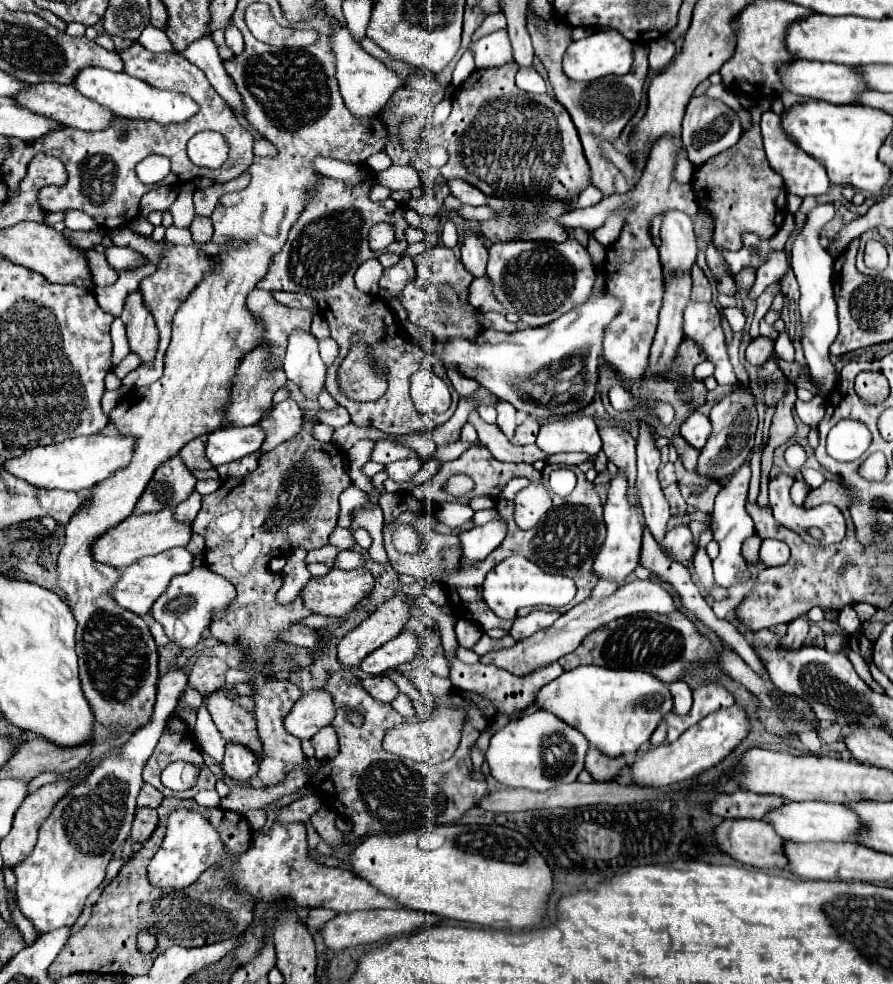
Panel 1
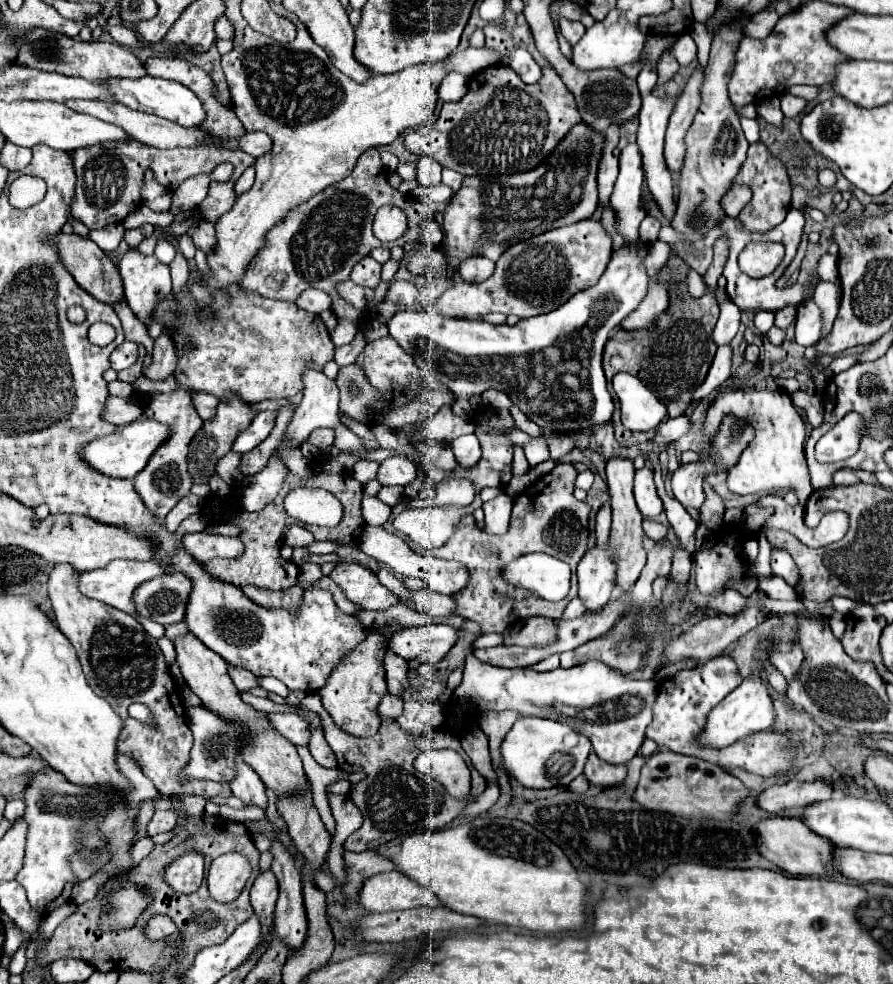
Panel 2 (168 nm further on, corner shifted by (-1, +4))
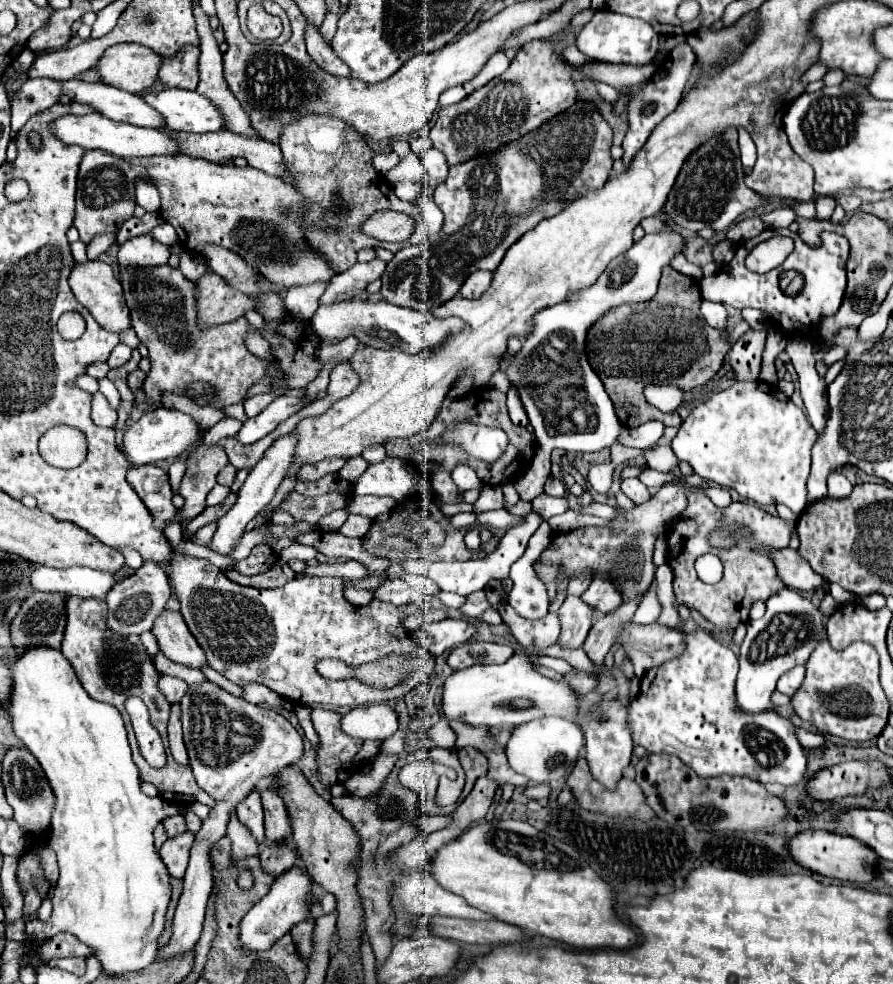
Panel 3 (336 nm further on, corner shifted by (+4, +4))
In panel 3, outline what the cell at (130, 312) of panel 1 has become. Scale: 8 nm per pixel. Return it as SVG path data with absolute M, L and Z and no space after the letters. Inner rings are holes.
M137 236L119 248L119 268L149 268L163 266L169 258L169 248L155 242L151 236Z

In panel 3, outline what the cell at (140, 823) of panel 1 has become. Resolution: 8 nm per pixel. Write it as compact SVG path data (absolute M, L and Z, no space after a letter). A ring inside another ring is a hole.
M169 816L163 820L163 826L165 826L165 832L167 836L177 836L181 832L185 832L185 818L183 816Z

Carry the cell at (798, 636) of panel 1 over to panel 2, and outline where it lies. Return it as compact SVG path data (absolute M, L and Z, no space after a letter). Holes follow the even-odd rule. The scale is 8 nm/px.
M796 644L796 648L794 648L792 652L786 652L786 654L782 654L782 652L772 652L770 658L772 658L776 670L778 670L786 680L792 680L792 678L796 676L796 672L798 672L802 660L804 660L804 654L802 654L800 644Z

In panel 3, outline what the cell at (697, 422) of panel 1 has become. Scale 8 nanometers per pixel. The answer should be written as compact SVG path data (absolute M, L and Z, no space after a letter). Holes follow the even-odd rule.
M647 422L639 428L631 428L631 430L623 430L621 434L621 442L625 446L631 446L631 448L639 448L639 450L647 450L647 448L653 448L659 438L663 436L663 430L665 430L665 424L663 422Z

